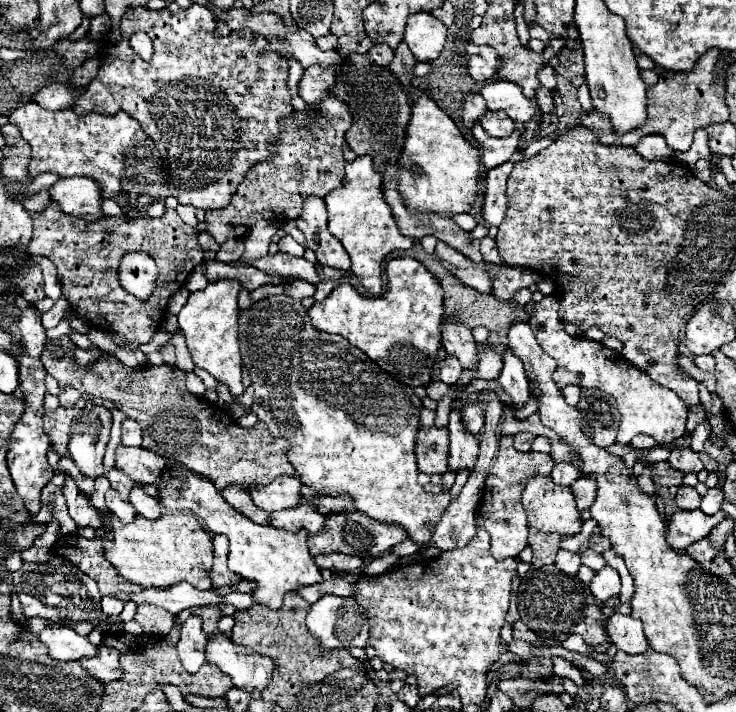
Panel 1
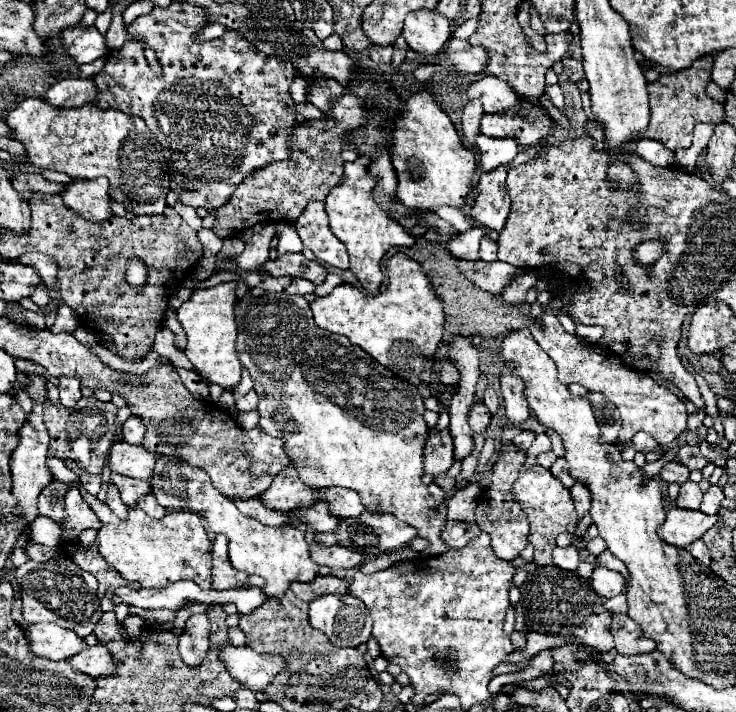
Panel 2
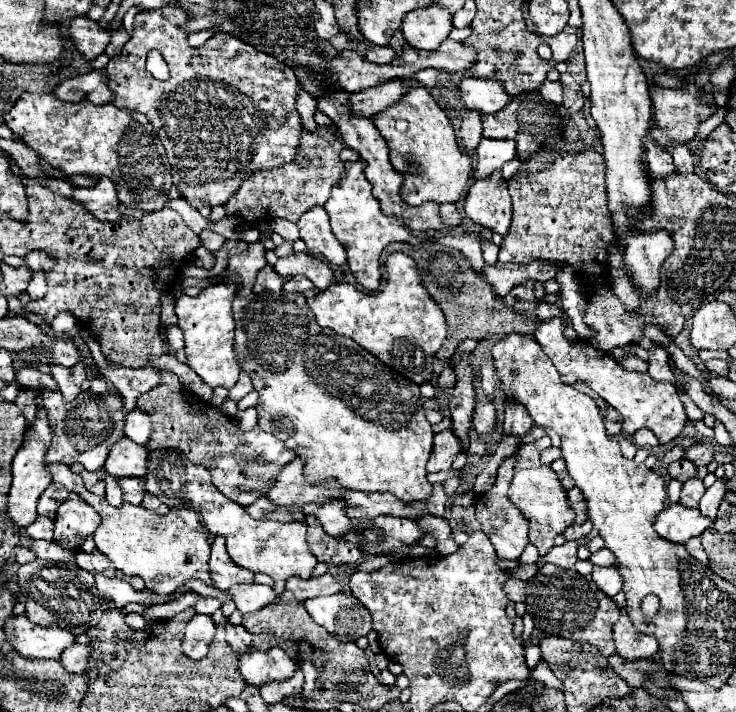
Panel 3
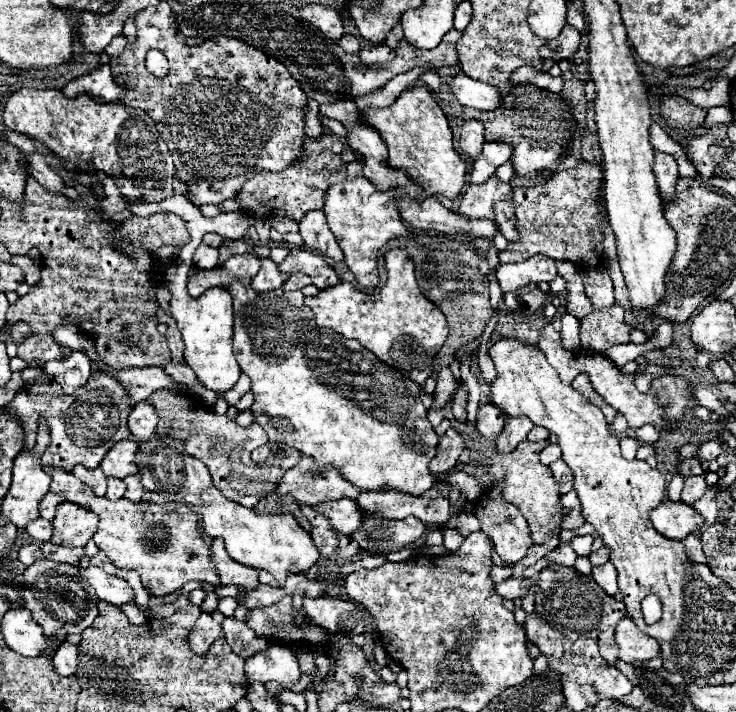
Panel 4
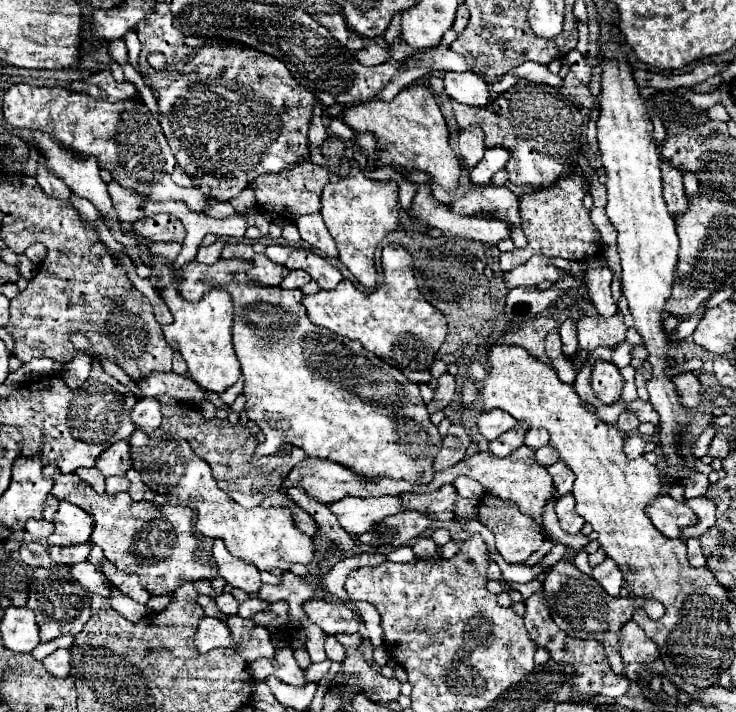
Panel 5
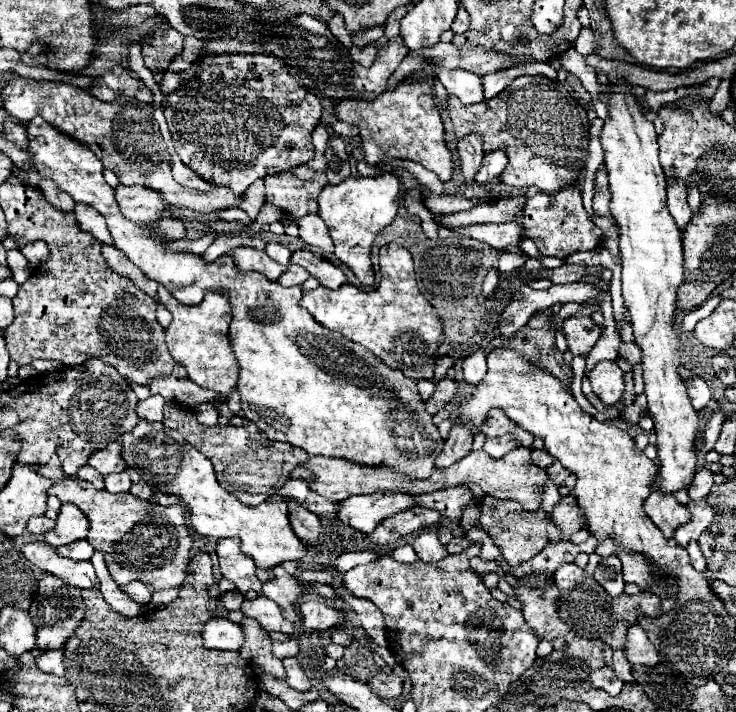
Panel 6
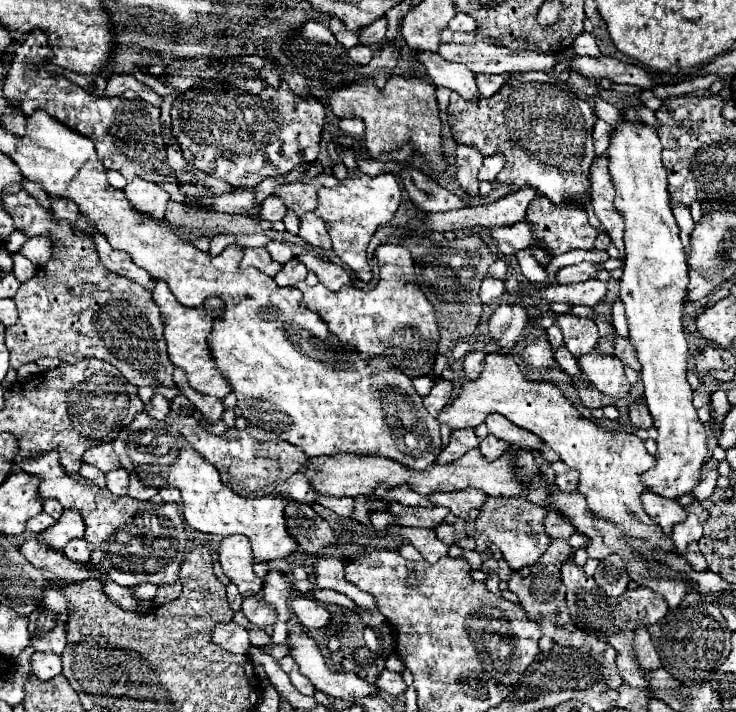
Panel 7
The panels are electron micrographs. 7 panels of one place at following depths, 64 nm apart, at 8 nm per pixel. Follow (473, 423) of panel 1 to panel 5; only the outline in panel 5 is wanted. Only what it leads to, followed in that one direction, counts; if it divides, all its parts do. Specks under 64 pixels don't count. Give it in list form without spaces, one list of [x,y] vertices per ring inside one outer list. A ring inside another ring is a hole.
[[[502,410],[480,412],[480,418],[478,418],[478,430],[486,440],[496,440],[496,436],[504,434],[514,424],[516,420],[508,416],[508,412],[502,412]]]

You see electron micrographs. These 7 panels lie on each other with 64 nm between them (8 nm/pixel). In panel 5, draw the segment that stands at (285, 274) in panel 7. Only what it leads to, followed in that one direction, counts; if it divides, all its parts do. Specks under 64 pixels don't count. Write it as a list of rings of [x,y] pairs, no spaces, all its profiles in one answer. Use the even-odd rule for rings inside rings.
[[[292,270],[284,280],[282,280],[282,288],[288,288],[288,290],[292,290],[292,288],[302,288],[304,284],[308,284],[312,278],[308,276],[308,272],[304,272],[304,270]]]

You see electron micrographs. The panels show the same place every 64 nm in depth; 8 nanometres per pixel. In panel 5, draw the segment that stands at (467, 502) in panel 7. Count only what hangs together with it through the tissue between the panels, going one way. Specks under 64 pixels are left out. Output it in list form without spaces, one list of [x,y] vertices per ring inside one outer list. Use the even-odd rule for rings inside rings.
[[[444,484],[444,488],[438,488],[436,492],[426,494],[414,494],[414,492],[402,492],[398,494],[404,508],[402,510],[416,510],[426,516],[432,516],[432,520],[452,520],[452,508],[458,498],[458,492],[452,484]]]

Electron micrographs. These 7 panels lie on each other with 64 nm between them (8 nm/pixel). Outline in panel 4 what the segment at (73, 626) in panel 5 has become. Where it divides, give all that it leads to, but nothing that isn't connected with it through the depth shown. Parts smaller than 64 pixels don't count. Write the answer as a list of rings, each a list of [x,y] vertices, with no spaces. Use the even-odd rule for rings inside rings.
[[[36,560],[22,572],[24,608],[32,612],[32,618],[44,628],[44,634],[64,630],[68,634],[82,634],[98,616],[98,596],[88,588],[88,582],[80,576],[80,568],[72,564],[58,564],[52,560]]]

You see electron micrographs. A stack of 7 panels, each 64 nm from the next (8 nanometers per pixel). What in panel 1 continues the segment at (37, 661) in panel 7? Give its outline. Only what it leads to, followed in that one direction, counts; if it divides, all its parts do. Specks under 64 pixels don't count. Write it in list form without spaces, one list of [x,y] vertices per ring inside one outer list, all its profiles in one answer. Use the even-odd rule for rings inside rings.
[[[100,646],[98,654],[92,658],[84,658],[80,660],[82,668],[90,674],[96,676],[98,680],[102,680],[104,684],[114,682],[114,680],[122,680],[122,668],[120,668],[120,652],[114,648],[106,648]]]

